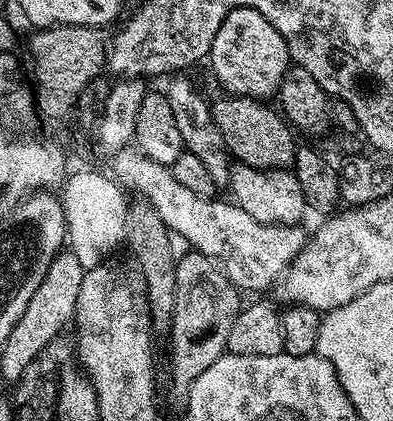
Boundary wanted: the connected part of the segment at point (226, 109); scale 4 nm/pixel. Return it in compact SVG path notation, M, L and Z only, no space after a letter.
M220 95L217 101L213 100L211 102L211 107L212 118L218 127L218 131L222 131L222 139L226 143L229 154L239 164L258 167L259 169L292 169L295 166L298 148L298 142L296 142L297 134L279 112L275 111L274 113L272 111L268 103L254 97Z

